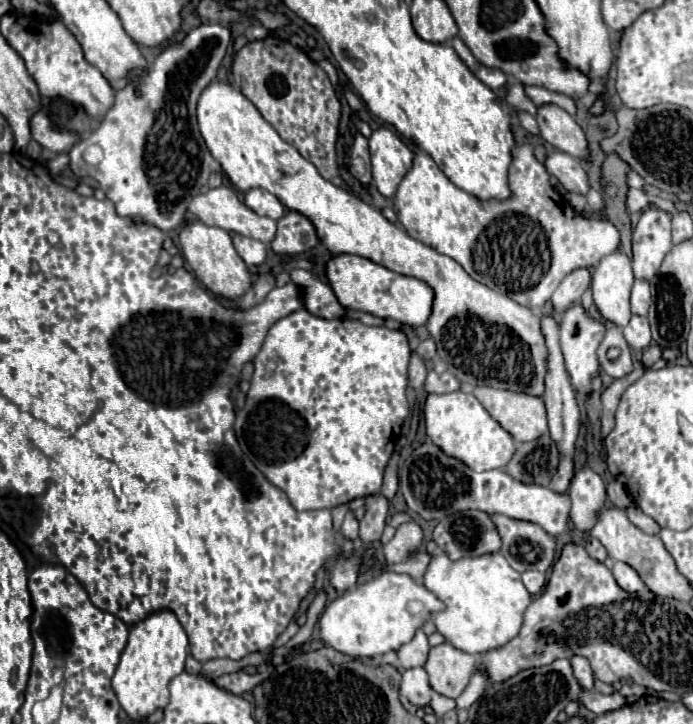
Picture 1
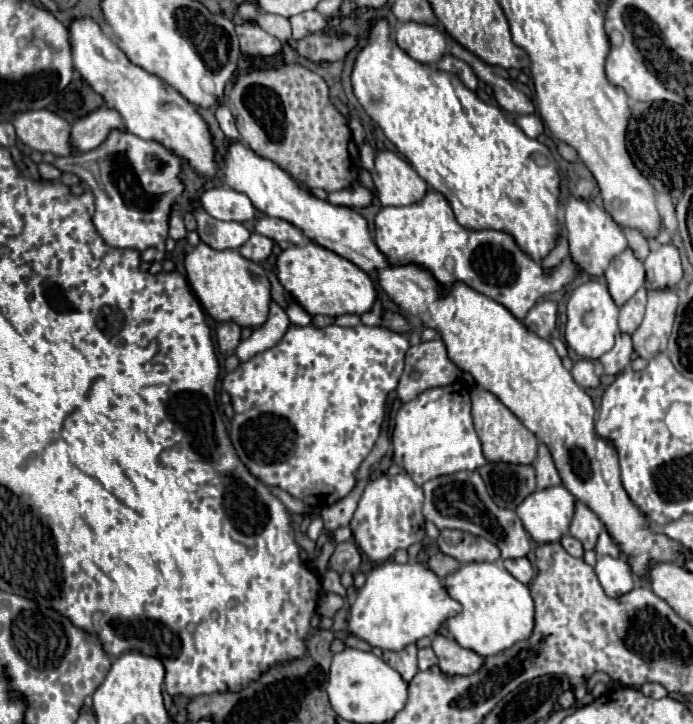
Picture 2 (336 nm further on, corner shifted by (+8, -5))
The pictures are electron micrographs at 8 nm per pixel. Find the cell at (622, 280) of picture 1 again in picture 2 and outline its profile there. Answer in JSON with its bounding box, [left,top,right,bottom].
[565,280,619,360]

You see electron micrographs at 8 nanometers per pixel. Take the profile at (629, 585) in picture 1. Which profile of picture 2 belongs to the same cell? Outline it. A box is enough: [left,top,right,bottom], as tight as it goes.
[595,556,635,598]

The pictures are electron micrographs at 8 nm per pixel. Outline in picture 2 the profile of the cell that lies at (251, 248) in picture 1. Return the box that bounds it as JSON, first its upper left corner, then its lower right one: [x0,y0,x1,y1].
[189,200,251,250]

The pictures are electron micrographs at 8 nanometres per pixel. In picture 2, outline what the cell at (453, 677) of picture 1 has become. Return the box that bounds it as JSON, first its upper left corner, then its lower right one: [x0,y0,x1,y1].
[431,634,485,676]

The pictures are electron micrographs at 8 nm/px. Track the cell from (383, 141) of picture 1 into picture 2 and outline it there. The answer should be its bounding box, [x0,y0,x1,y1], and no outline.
[373,150,427,206]

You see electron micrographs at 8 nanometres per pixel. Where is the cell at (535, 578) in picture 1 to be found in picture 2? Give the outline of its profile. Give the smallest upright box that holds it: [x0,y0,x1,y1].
[503,558,535,584]

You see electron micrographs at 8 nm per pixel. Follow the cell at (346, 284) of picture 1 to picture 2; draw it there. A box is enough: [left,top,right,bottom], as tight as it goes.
[275,242,377,316]

